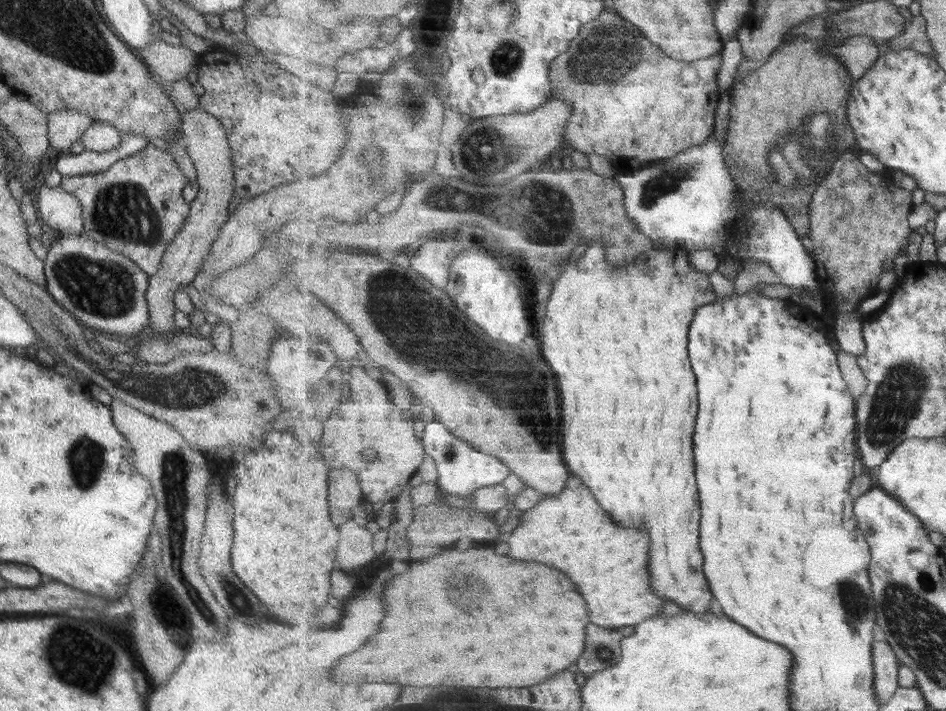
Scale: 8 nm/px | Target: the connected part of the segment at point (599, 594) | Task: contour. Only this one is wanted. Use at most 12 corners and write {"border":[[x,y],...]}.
{"border":[[584,483],[545,495],[508,555],[567,572],[592,623],[635,627],[650,585],[648,528],[618,524]]}

